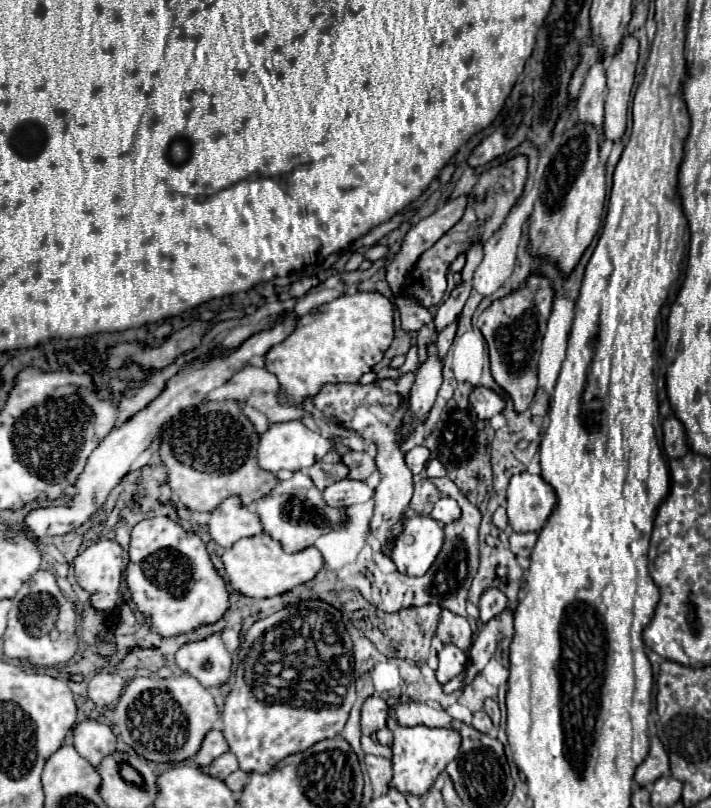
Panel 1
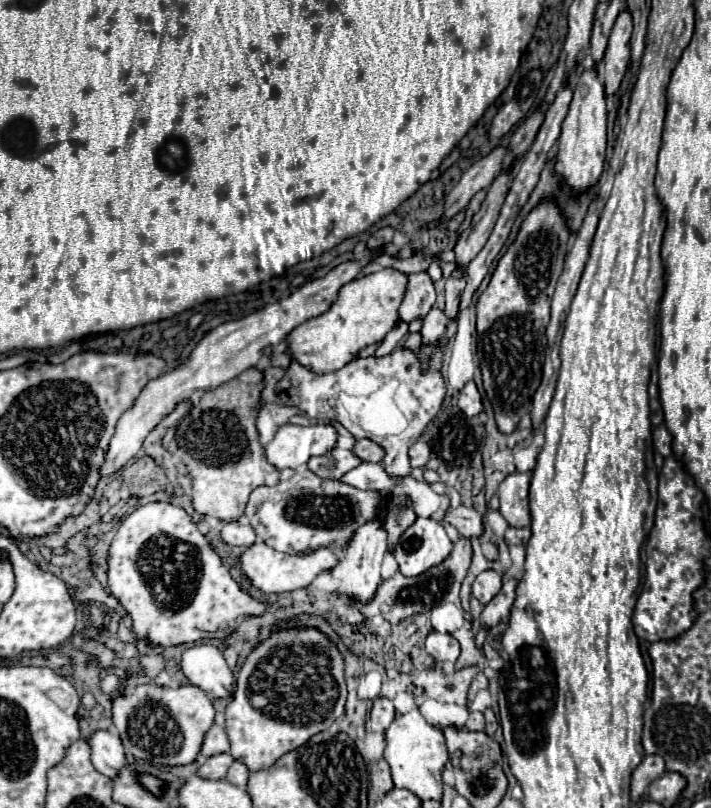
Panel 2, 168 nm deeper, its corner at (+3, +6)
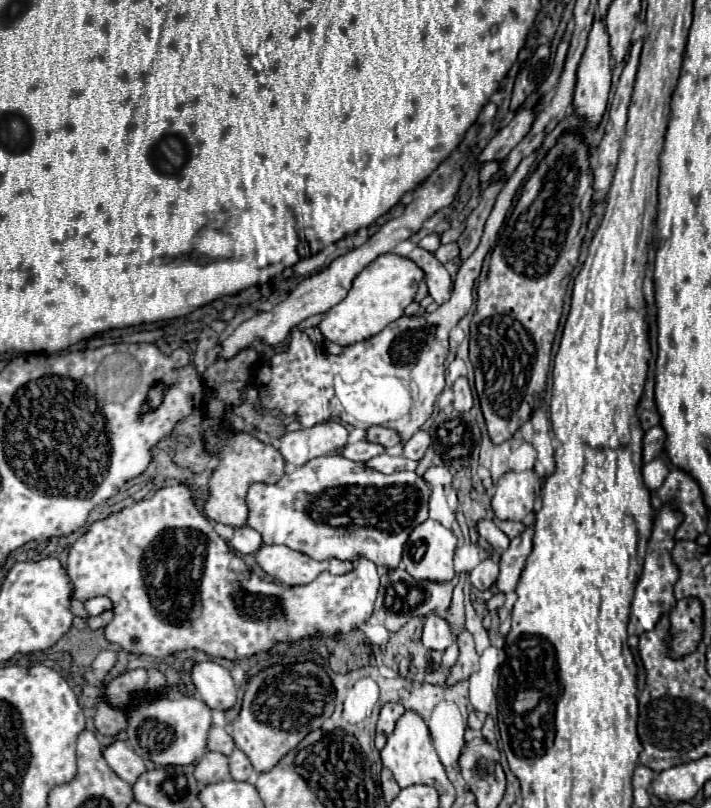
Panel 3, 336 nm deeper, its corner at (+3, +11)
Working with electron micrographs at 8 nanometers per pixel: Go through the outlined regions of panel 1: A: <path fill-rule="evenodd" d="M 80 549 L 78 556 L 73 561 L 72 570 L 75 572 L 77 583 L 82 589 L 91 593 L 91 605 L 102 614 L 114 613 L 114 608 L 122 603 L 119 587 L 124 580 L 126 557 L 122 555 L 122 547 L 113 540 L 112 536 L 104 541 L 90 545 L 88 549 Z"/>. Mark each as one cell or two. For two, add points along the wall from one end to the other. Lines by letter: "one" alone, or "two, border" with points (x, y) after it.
A: one

